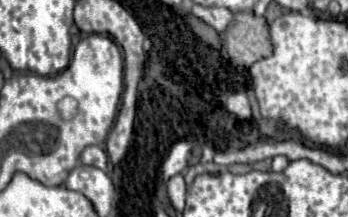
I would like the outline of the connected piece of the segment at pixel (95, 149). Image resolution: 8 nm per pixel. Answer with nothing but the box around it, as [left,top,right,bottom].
[80,146,108,170]

